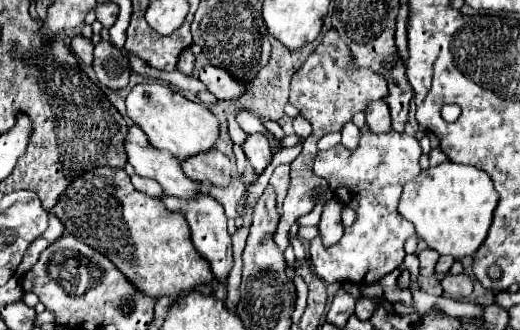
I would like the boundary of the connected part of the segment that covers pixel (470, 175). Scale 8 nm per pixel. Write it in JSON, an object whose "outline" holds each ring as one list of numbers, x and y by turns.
{"outline":[[445,161,437,167,421,171,413,181,405,183,399,213,415,225,417,235,427,243,429,249,435,249,439,255,461,259,473,255,485,241,497,201,499,195,493,181,481,169]]}

